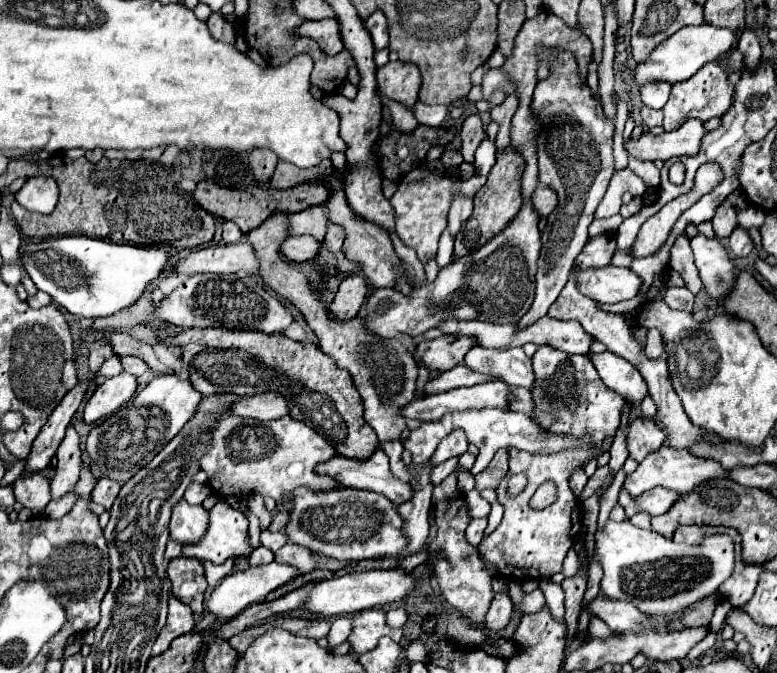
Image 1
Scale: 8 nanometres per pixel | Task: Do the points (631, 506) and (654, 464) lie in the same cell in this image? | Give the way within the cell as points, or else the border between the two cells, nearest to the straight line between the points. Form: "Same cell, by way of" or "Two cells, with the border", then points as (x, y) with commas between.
Two cells, with the border (624, 486), (629, 495), (634, 498), (640, 497), (643, 493), (658, 486), (679, 491), (679, 493), (683, 494)

